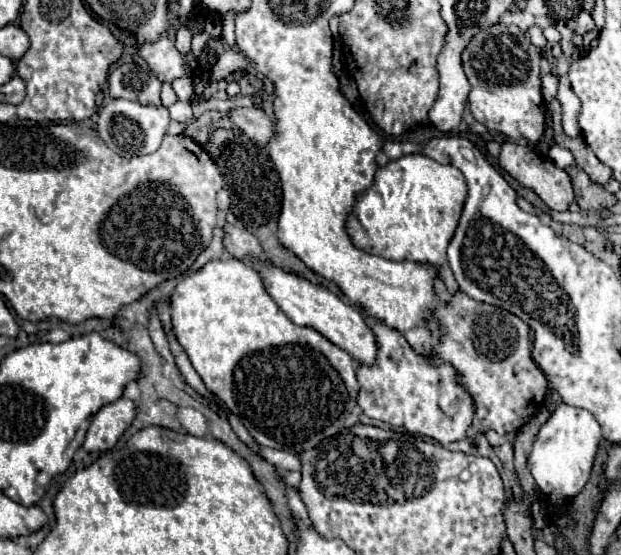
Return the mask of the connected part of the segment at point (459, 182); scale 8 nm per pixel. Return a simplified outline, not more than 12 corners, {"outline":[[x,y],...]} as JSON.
{"outline":[[411,153],[377,169],[347,219],[355,247],[433,263],[447,245],[467,181]]}

